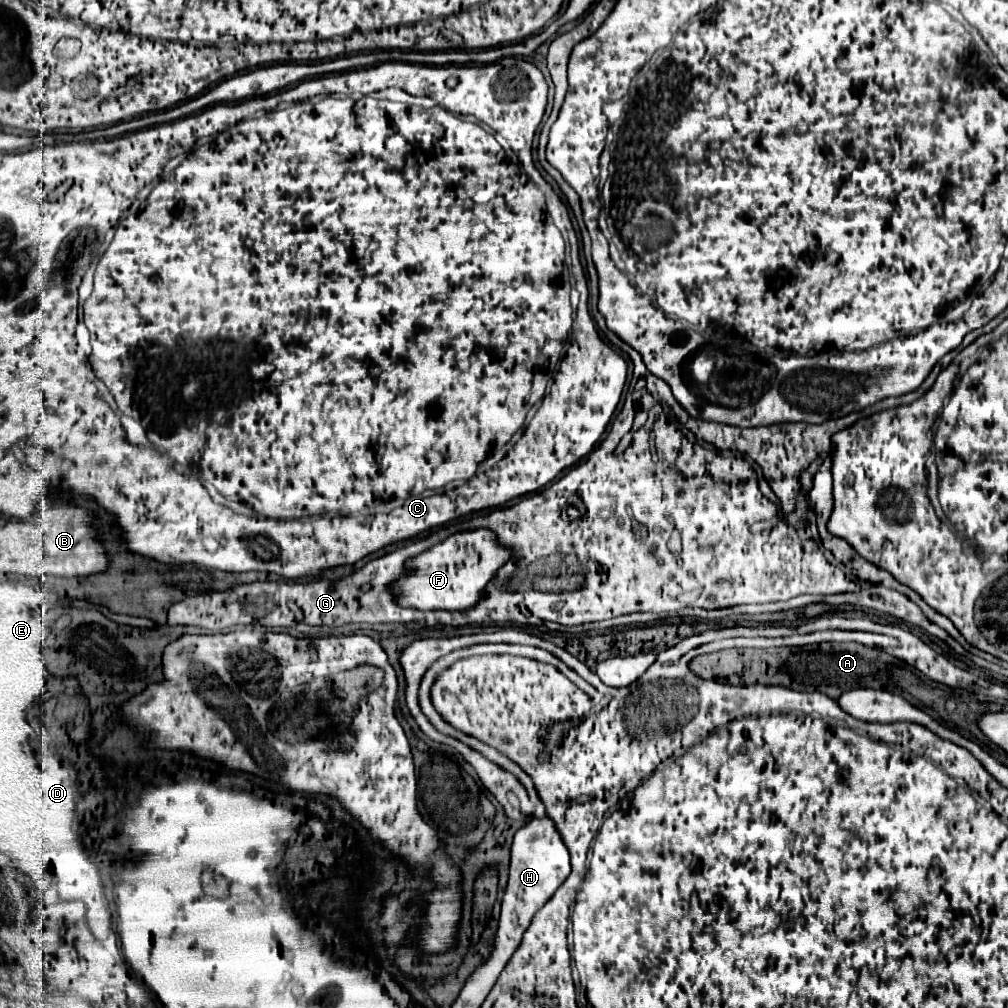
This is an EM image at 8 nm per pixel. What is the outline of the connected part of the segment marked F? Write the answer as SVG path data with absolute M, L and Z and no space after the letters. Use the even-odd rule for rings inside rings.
M490 529L460 531L420 555L406 559L404 575L390 585L390 591L400 607L418 611L466 611L486 597L486 585L512 557L514 551L500 545L496 533L490 533Z

